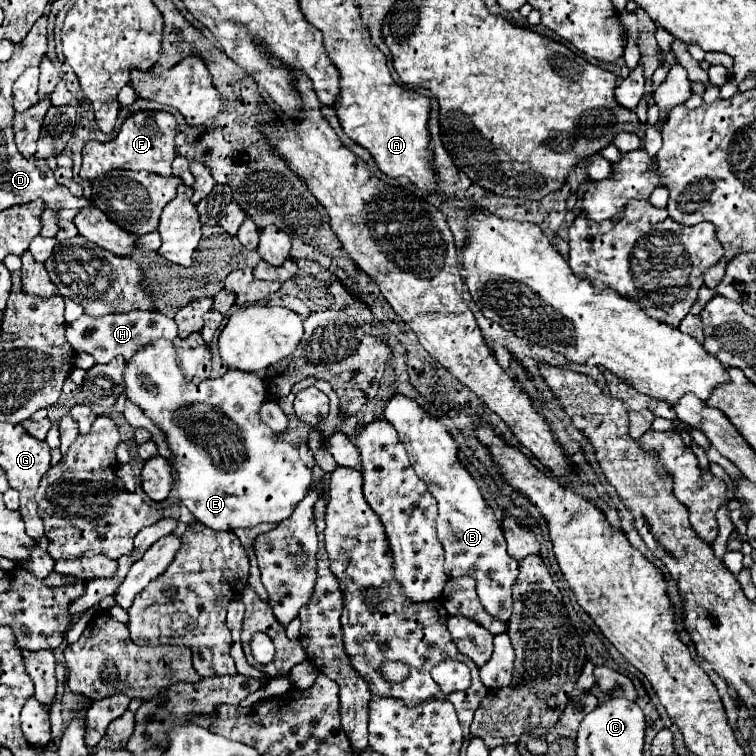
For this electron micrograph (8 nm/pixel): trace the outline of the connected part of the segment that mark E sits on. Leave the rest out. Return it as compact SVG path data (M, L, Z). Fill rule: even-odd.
M156 341L152 343L152 347L144 347L144 351L138 351L136 357L132 357L128 363L126 363L126 371L124 371L124 383L126 383L126 397L130 401L134 401L164 433L166 433L166 441L172 449L172 455L174 455L174 465L178 469L178 497L180 501L192 511L192 515L196 517L196 521L204 523L206 527L214 529L214 531L234 531L234 529L240 529L240 527L256 527L260 523L278 523L280 519L286 519L288 515L292 515L292 511L296 509L296 505L302 501L302 497L308 493L310 489L310 483L312 483L312 471L300 461L298 457L298 447L292 447L290 443L284 443L284 441L278 441L276 439L276 433L264 425L260 421L260 415L258 415L258 409L262 405L262 401L266 399L266 387L262 383L262 379L254 373L246 373L246 371L240 371L240 369L228 369L222 377L218 379L206 379L198 385L190 383L184 379L182 371L178 369L176 361L176 351L174 351L174 345L168 343L168 341Z

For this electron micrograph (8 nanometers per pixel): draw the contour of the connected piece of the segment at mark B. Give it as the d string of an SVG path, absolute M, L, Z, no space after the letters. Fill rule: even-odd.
M394 393L384 409L384 417L398 431L404 443L410 463L416 475L428 485L428 491L438 501L438 541L446 551L444 571L448 577L474 577L476 591L484 609L508 621L512 615L512 585L518 571L518 561L506 551L502 527L494 515L494 509L484 501L476 481L470 477L466 467L460 465L456 455L456 443L448 433L440 417L430 415L414 399Z

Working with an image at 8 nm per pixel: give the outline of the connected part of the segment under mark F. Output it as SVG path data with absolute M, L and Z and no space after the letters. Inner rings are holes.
M134 111L130 113L116 139L108 143L100 141L88 141L82 151L82 167L80 177L84 179L96 179L110 169L132 169L132 171L150 171L158 175L172 175L172 161L176 157L174 137L176 137L176 119L168 111Z

